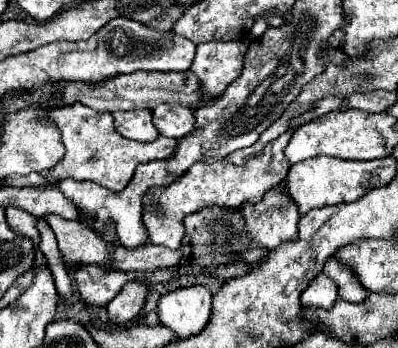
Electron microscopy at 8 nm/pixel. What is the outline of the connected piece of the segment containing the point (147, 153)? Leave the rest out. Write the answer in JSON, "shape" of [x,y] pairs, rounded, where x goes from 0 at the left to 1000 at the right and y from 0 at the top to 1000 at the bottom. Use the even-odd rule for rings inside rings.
{"shape":[[[198,296],[138,313],[128,325],[128,342],[153,371],[153,388],[158,388],[153,399],[168,428],[158,463],[148,474],[138,474],[128,486],[128,497],[148,514],[158,514],[158,509],[183,509],[188,520],[224,514],[279,549],[304,549],[309,537],[319,537],[319,526],[329,520],[334,491],[349,468],[420,457],[420,451],[430,451],[430,440],[440,434],[440,417],[445,417],[440,399],[420,399],[405,388],[379,411],[344,411],[344,405],[314,399],[309,388],[299,388],[289,376],[279,325],[269,325],[269,319],[249,325],[249,319],[198,302]]]}

